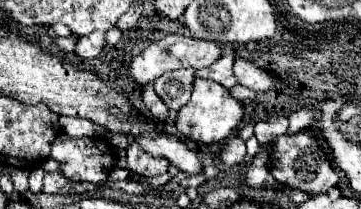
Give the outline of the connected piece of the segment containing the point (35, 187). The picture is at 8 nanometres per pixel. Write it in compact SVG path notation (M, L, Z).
M33 167L31 173L29 173L29 191L31 193L41 193L41 179L43 179L45 171L41 167Z

